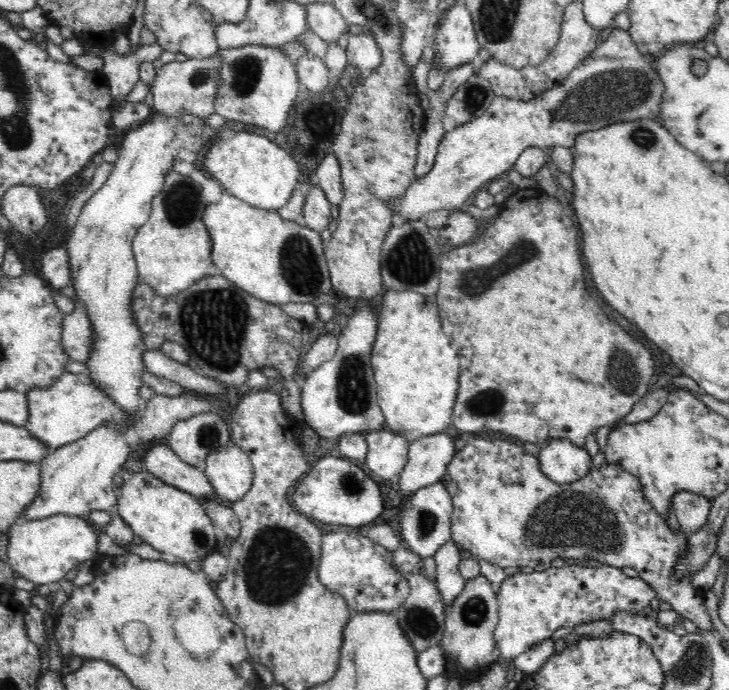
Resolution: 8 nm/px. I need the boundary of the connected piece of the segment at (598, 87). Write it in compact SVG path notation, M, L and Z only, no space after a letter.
M611 29L606 41L596 46L560 85L527 101L496 96L482 116L444 132L430 172L414 178L402 196L390 200L395 223L425 218L429 212L442 208L465 209L474 194L515 168L518 156L530 146L547 153L554 146L570 149L576 136L586 130L640 118L660 120L664 83L658 71L649 57L638 50L628 31Z

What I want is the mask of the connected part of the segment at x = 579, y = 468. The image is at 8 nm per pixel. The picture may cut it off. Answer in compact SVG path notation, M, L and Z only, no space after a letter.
M554 438L542 446L538 461L542 472L560 484L580 480L593 466L585 448L560 438Z

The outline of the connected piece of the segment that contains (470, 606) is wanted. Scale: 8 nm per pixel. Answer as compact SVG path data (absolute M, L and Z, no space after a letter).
M478 574L472 580L466 580L464 590L445 607L445 633L440 647L448 659L456 662L456 670L480 670L488 664L500 660L494 628L498 624L498 599L496 590L484 575Z

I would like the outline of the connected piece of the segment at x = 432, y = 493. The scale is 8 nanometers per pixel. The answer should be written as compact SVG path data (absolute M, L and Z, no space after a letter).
M440 481L413 492L403 504L403 509L400 513L400 520L398 520L400 538L410 546L412 552L416 555L418 554L421 558L434 556L436 550L442 544L450 542L452 536L450 523L453 514L452 497Z

